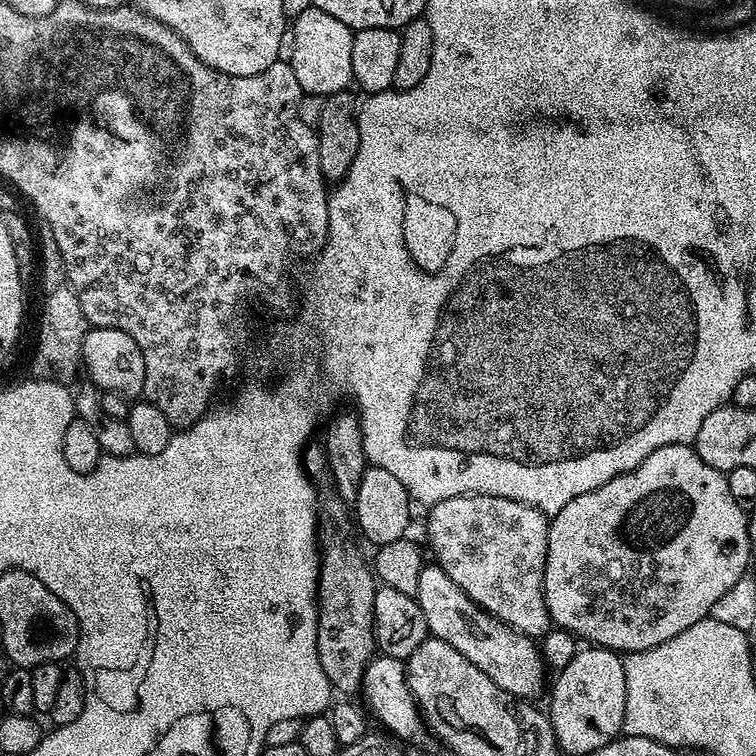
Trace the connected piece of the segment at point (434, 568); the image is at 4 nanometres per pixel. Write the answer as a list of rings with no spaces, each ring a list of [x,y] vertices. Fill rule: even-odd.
[[[438,564],[424,566],[415,598],[426,617],[429,635],[448,642],[504,692],[523,700],[535,699],[541,692],[546,665],[539,645],[478,607]]]

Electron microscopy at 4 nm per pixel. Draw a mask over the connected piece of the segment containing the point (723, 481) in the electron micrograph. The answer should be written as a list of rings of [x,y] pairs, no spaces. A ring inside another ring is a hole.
[[[692,444],[662,446],[654,450],[654,454],[647,456],[634,470],[598,486],[598,490],[590,490],[574,498],[574,502],[566,502],[566,506],[562,506],[562,510],[558,510],[558,514],[551,517],[548,525],[544,601],[553,625],[557,629],[571,632],[573,636],[589,645],[611,648],[612,651],[621,654],[650,650],[654,646],[662,646],[662,642],[670,642],[674,634],[682,634],[682,630],[687,630],[699,620],[708,618],[714,602],[749,571],[748,559],[752,556],[754,542],[748,536],[750,516],[744,512],[747,512],[745,505],[739,504],[734,494],[730,494],[727,475],[714,470],[714,466],[706,466],[706,462],[702,462]]]

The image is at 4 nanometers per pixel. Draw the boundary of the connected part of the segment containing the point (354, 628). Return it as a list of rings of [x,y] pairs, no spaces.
[[[335,494],[318,504],[318,543],[320,545],[320,581],[316,591],[318,618],[318,662],[326,670],[333,689],[340,694],[359,693],[364,671],[372,661],[376,647],[374,598],[378,581],[373,569],[364,561],[358,545],[348,533],[350,512]]]

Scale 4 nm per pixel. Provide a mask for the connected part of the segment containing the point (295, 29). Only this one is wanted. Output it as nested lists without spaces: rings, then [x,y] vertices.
[[[305,6],[297,14],[296,21],[290,24],[290,63],[301,93],[327,98],[335,92],[345,91],[353,83],[350,66],[350,53],[354,47],[352,34],[353,29],[348,28],[346,22],[338,22],[338,18],[326,14],[326,10]]]

